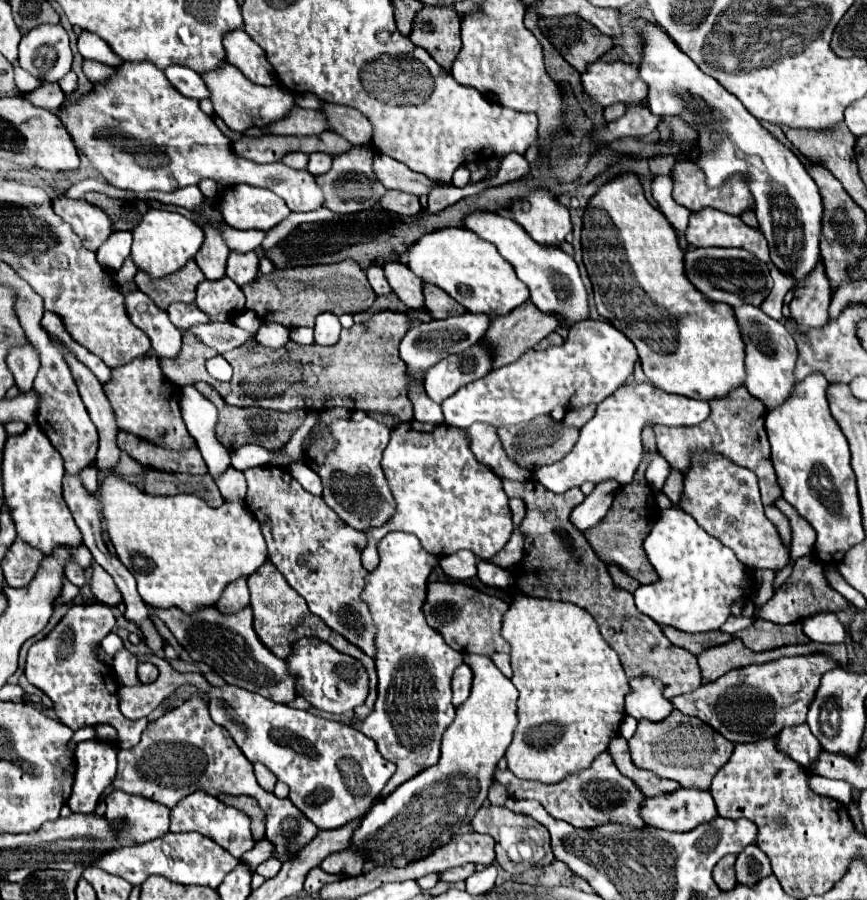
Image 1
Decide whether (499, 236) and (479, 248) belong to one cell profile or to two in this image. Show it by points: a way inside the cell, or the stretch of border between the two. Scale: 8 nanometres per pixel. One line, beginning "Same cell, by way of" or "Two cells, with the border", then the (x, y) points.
Two cells, with the border (464, 228), (470, 229), (479, 237), (493, 243), (501, 257), (504, 257), (513, 265), (517, 277), (529, 288), (530, 300)

